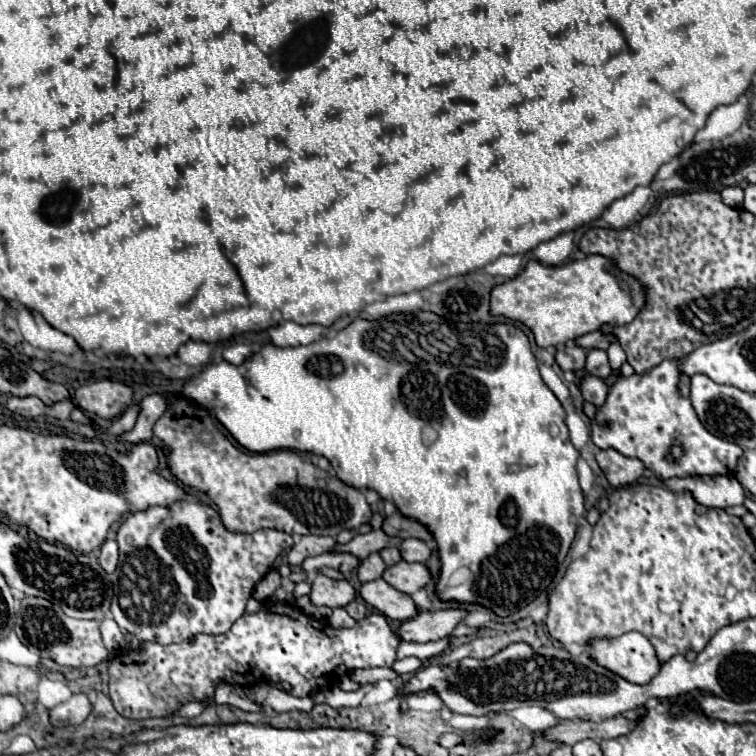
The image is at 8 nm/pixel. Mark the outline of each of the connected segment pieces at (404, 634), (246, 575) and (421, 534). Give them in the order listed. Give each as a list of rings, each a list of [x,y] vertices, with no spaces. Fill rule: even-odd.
[[[464,610],[422,612],[396,628],[396,636],[404,642],[434,642],[450,636],[454,626],[466,616]]]
[[[178,500],[174,504],[170,504],[170,508],[164,506],[152,506],[140,512],[130,512],[128,518],[120,524],[120,528],[116,530],[116,542],[120,548],[120,564],[118,570],[112,574],[112,586],[114,586],[114,598],[110,602],[110,612],[114,616],[114,620],[118,622],[118,626],[122,630],[126,630],[128,634],[136,636],[140,642],[158,642],[158,644],[172,644],[172,642],[184,642],[196,634],[222,634],[228,632],[230,626],[244,614],[246,602],[254,592],[254,586],[260,578],[264,578],[270,570],[272,564],[276,560],[276,556],[282,550],[290,550],[292,548],[292,536],[286,532],[278,532],[278,530],[256,530],[254,534],[232,534],[222,526],[222,520],[218,516],[218,512],[198,500]]]
[[[392,514],[392,516],[386,516],[384,522],[382,522],[382,530],[388,534],[388,536],[398,536],[398,538],[418,538],[418,540],[424,540],[432,550],[436,550],[436,544],[434,544],[434,538],[432,534],[416,520],[410,520],[402,514]]]

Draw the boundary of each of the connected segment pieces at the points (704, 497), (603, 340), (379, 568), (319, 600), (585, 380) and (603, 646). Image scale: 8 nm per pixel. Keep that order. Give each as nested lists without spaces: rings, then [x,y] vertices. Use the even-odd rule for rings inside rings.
[[[676,476],[660,482],[672,492],[690,492],[698,504],[710,508],[730,508],[744,500],[742,486],[734,476]]]
[[[588,332],[580,338],[574,340],[580,348],[586,348],[586,350],[592,350],[592,348],[602,348],[606,350],[610,342],[616,342],[614,336],[608,336],[608,334],[602,334],[602,332]]]
[[[370,554],[368,558],[364,558],[364,560],[358,564],[356,574],[358,574],[358,580],[360,580],[360,582],[368,582],[368,580],[380,578],[382,572],[384,572],[384,568],[386,568],[386,564],[382,562],[380,554]]]
[[[318,574],[312,582],[310,590],[310,602],[316,606],[328,606],[328,608],[340,608],[354,600],[354,588],[346,580],[332,580],[324,574]]]
[[[586,374],[586,376],[580,378],[580,392],[582,392],[582,396],[584,396],[586,402],[592,402],[594,406],[600,406],[606,400],[608,386],[604,384],[602,378]]]
[[[628,632],[612,640],[594,640],[588,650],[600,666],[624,676],[632,684],[648,684],[660,670],[654,646],[640,632]]]

